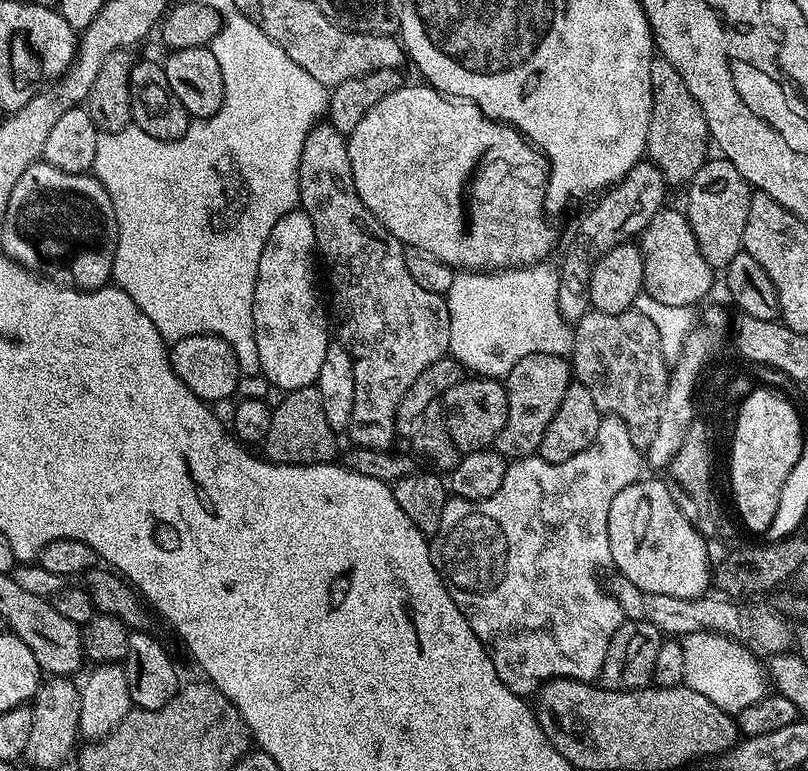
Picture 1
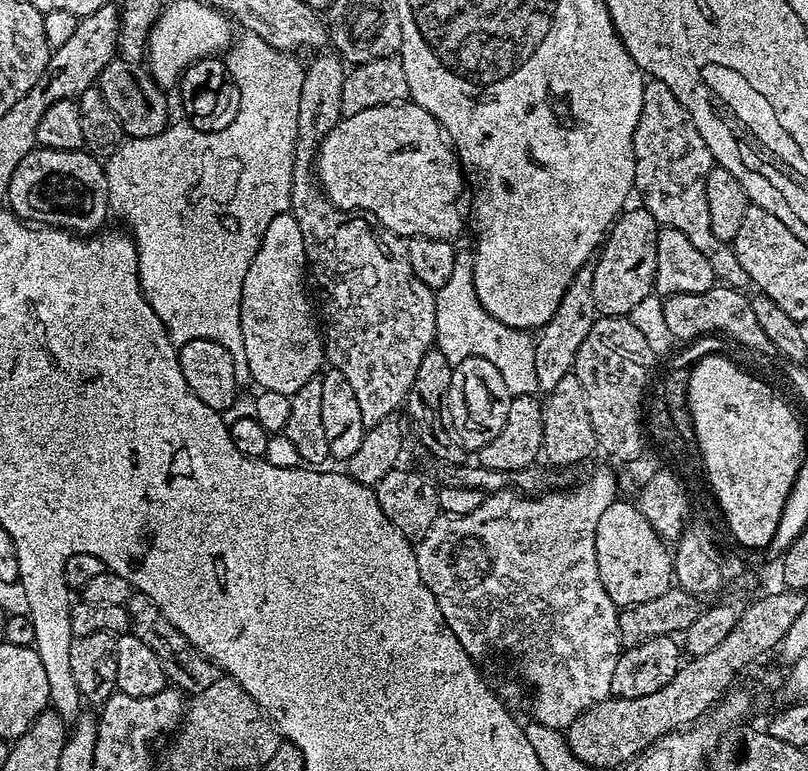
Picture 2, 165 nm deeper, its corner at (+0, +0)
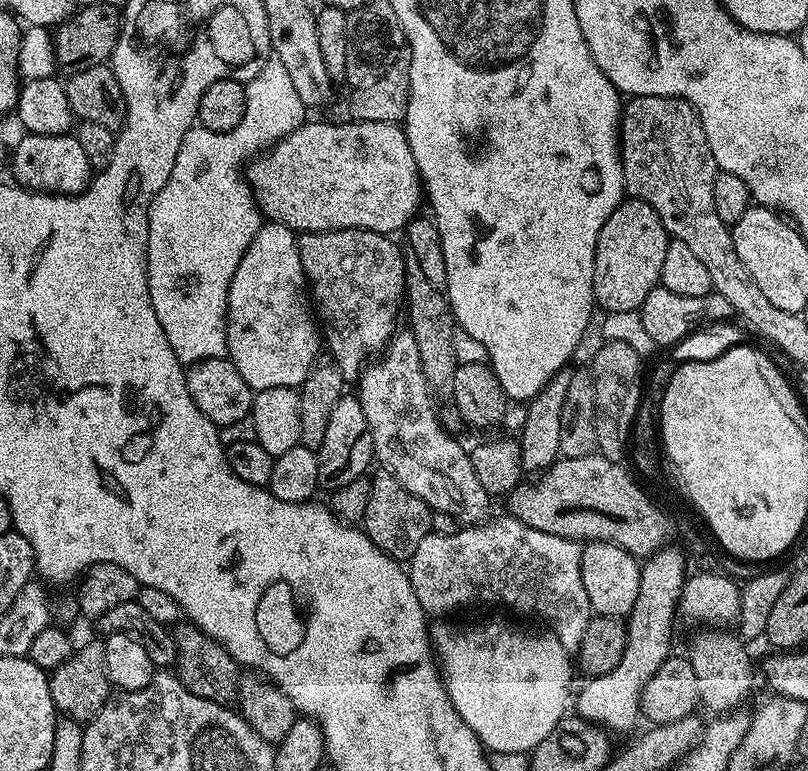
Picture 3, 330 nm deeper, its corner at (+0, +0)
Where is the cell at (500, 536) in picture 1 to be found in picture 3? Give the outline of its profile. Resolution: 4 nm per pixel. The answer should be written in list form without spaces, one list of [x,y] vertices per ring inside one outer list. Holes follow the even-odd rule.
[[[503,519],[460,526],[454,534],[431,531],[418,542],[418,550],[414,550],[406,571],[422,610],[432,618],[448,618],[451,612],[460,612],[463,608],[513,608],[524,616],[545,620],[552,635],[562,642],[569,654],[574,654],[594,615],[590,598],[586,598],[586,586],[582,586],[581,545],[565,536],[528,528],[517,520]]]

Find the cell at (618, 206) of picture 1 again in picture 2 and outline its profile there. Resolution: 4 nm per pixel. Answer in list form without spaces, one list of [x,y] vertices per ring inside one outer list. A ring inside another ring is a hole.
[[[585,266],[576,271],[570,286],[566,286],[566,294],[562,294],[562,302],[558,302],[558,310],[550,314],[550,322],[543,324],[535,337],[534,370],[538,374],[537,389],[547,390],[558,386],[562,378],[569,376],[576,367],[578,350],[586,334],[590,334],[590,326],[594,326],[597,319],[592,269]]]

